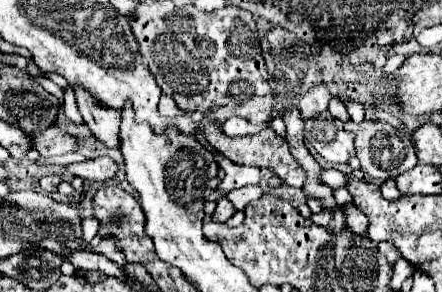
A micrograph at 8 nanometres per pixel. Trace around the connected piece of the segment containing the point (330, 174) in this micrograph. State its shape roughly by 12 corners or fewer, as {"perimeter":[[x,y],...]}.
{"perimeter":[[324,169],[320,181],[328,187],[344,187],[338,169]]}

